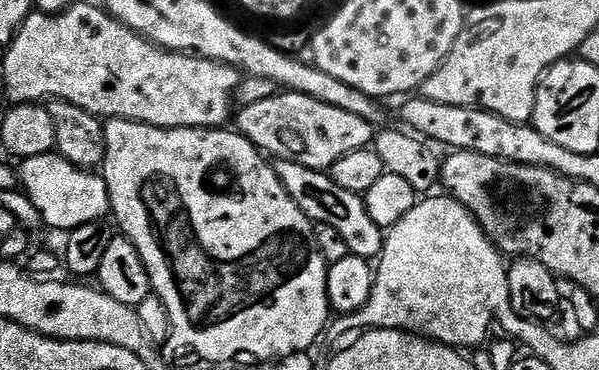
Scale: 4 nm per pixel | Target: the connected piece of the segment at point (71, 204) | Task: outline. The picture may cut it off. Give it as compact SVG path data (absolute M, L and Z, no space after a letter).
M58 153L30 156L19 163L20 186L41 213L45 227L67 232L82 224L99 222L110 214L108 189L99 173L83 170Z

